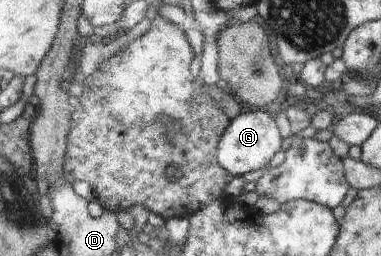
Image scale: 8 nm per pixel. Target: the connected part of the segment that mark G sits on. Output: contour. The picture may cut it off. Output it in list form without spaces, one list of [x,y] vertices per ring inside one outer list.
[[[244,108],[221,135],[217,145],[216,156],[220,165],[234,176],[242,176],[245,172],[259,170],[271,162],[271,158],[281,148],[281,134],[275,120],[261,110],[251,111]]]

